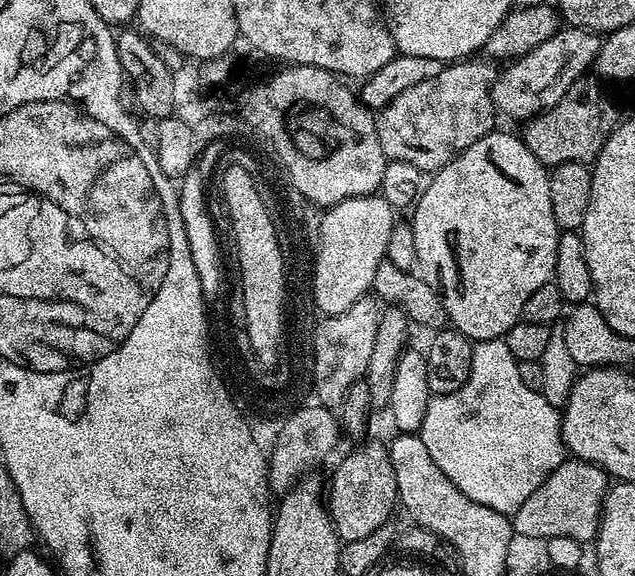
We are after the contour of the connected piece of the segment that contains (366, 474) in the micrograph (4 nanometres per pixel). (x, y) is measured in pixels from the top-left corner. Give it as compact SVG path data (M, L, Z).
M368 440L352 449L343 458L343 462L332 469L333 481L327 484L329 517L337 527L338 536L345 542L367 538L379 526L390 523L389 515L392 514L393 507L396 509L399 504L389 449L377 440Z

